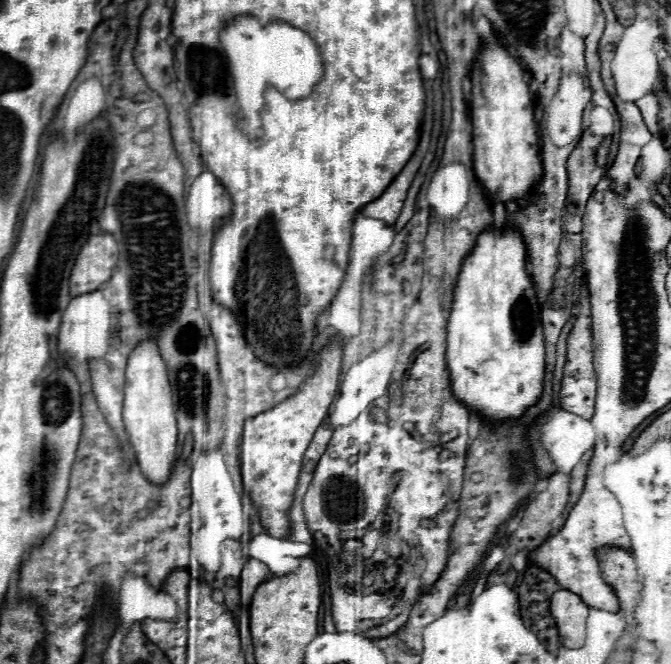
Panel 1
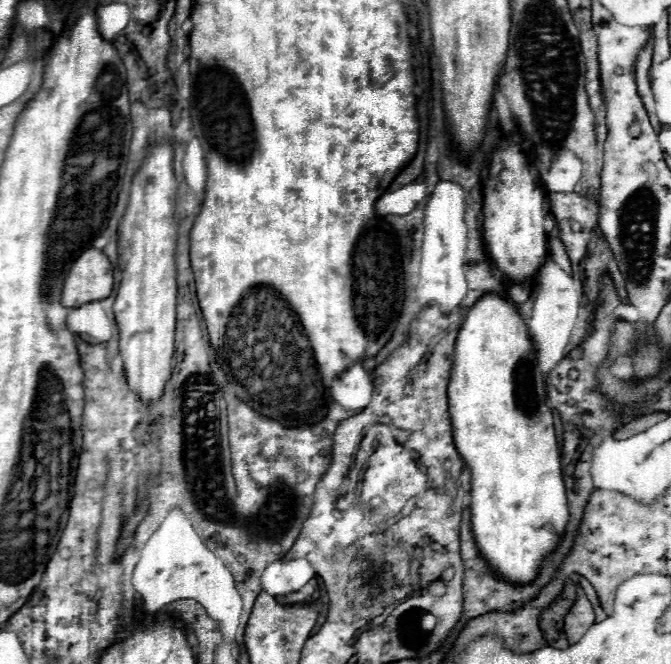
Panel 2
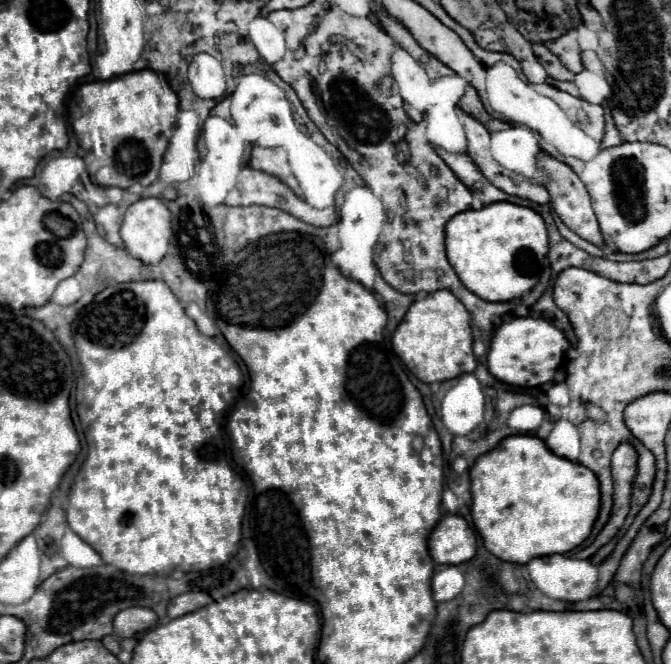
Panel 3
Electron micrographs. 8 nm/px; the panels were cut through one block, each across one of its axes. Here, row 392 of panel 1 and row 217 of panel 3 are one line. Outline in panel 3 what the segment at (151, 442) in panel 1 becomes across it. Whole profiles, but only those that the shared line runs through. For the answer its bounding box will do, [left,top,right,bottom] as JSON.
[120,198,172,264]

